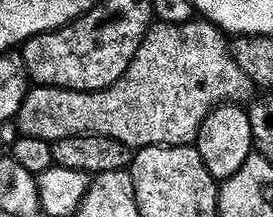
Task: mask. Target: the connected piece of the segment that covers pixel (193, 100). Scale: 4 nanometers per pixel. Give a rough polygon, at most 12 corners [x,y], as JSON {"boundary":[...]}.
{"boundary":[[156,22],[104,91],[32,86],[18,134],[192,146],[251,79],[209,22]]}

